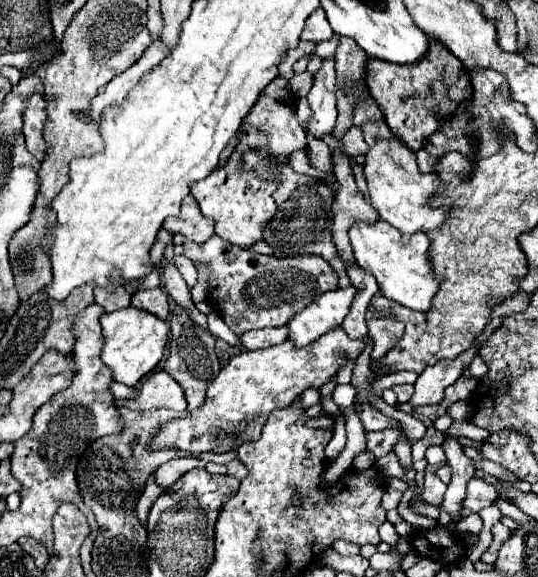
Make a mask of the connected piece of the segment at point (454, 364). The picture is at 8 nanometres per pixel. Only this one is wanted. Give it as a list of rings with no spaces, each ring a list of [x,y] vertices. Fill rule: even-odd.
[[[469,348],[461,356],[457,356],[455,360],[441,360],[439,364],[425,368],[417,378],[415,392],[409,400],[411,408],[437,406],[443,400],[445,388],[461,376],[465,366],[471,364],[471,358],[475,352],[477,352],[475,348]]]

